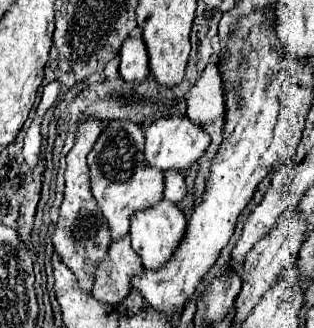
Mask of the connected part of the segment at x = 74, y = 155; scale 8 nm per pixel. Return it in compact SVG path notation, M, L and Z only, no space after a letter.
M89 119L83 125L79 125L79 133L75 139L73 149L67 155L67 171L65 171L65 199L61 203L61 217L59 225L53 233L53 245L55 253L61 255L61 261L75 273L79 287L85 293L91 293L93 283L95 283L95 271L101 261L105 261L109 253L109 225L105 223L105 217L101 215L101 209L91 193L91 183L89 183L89 165L87 165L87 155L93 149L93 143L97 141L101 133L101 121Z

